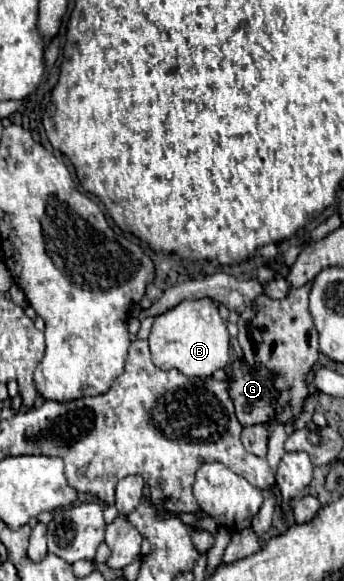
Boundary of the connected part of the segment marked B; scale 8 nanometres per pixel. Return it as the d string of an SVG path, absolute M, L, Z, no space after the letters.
M209 298L183 300L175 308L155 316L151 334L147 338L153 364L161 370L177 368L185 376L207 378L217 368L229 366L229 332L219 316L217 304Z

